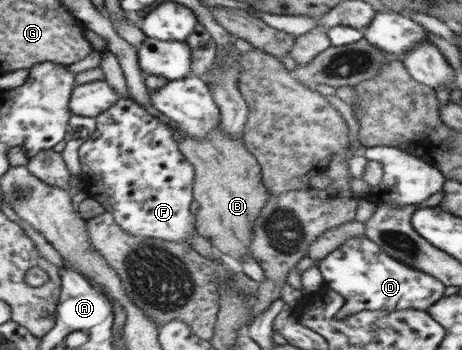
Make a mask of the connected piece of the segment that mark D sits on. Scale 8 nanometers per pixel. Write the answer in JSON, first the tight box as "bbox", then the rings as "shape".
{"bbox":[317,235,445,318],"shape":[[[367,235],[349,237],[335,251],[317,261],[317,266],[327,287],[345,298],[345,305],[339,312],[341,318],[361,311],[426,311],[444,296],[445,285],[439,279],[393,259]]]}

